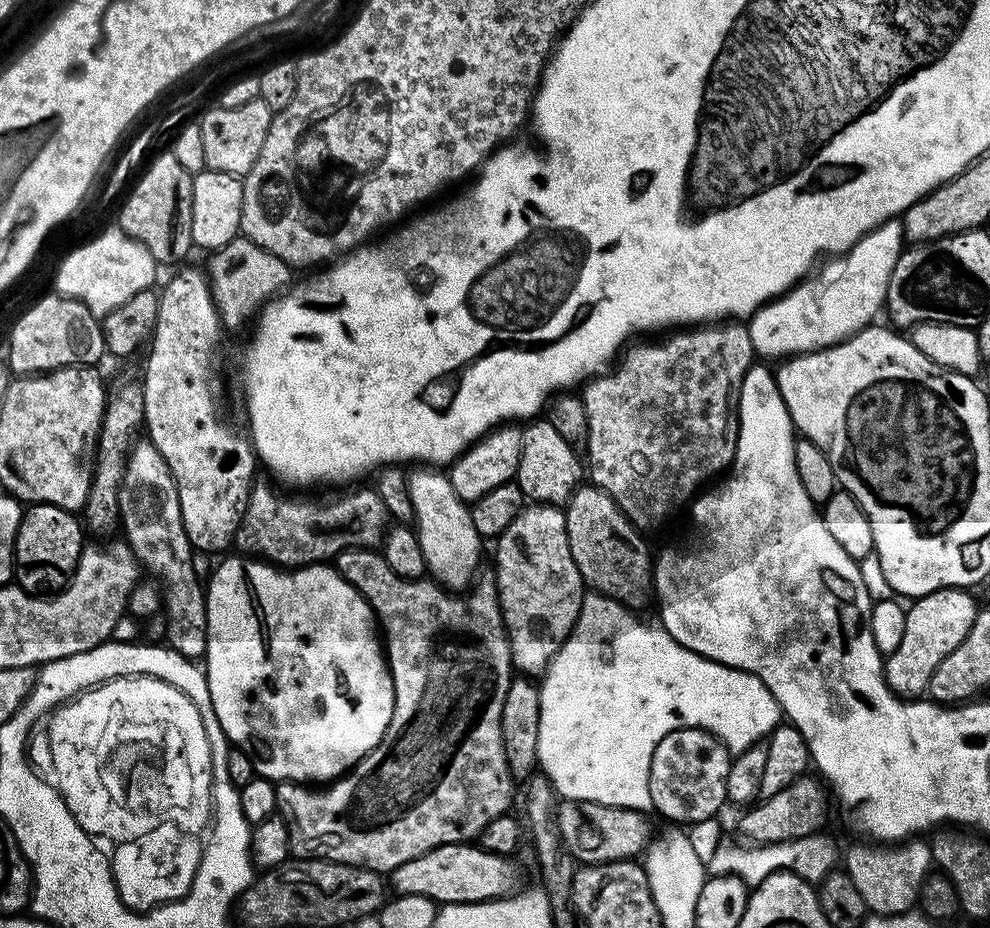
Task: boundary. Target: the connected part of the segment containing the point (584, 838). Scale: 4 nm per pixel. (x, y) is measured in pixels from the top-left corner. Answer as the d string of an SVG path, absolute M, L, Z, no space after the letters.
M564 800L560 809L555 809L556 825L573 861L584 866L603 866L616 860L630 860L640 855L650 843L647 815L635 808L615 808L598 802Z

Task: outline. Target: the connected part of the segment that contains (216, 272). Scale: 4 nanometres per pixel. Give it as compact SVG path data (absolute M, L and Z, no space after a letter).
M238 234L226 246L215 249L211 253L206 267L212 300L220 309L225 325L236 328L247 316L255 317L258 309L265 302L283 293L293 283L294 272L282 258L270 254L262 246L258 246L246 234Z

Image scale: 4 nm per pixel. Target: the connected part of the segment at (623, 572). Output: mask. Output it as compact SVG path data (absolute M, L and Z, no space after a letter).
M593 484L579 485L573 492L565 507L565 524L567 526L568 540L572 558L585 581L591 582L600 576L604 580L610 580L616 588L621 588L625 596L627 605L632 608L639 608L644 602L642 591L651 583L652 560L645 551L646 544L640 540L639 531L634 529L631 519L621 511L619 506L609 498L608 493L597 488Z

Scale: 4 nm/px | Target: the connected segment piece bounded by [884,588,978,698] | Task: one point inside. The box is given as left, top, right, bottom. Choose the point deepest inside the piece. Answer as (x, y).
(938, 622)

